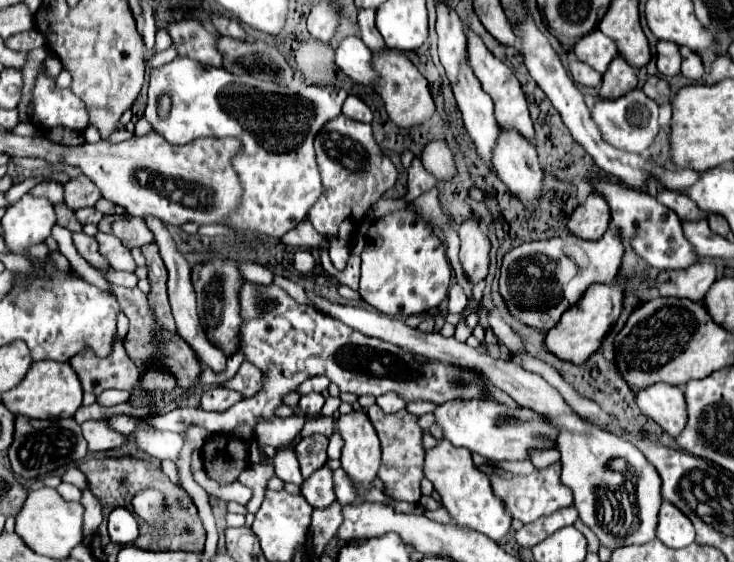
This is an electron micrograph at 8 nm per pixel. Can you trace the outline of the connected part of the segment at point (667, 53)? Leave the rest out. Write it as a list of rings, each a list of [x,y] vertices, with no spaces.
[[[658,41],[656,53],[658,53],[656,65],[658,65],[658,73],[662,77],[674,77],[674,75],[680,73],[680,53],[678,53],[676,43]]]

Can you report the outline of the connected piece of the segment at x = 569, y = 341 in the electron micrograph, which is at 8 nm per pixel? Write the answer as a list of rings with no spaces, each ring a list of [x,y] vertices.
[[[618,275],[616,283],[612,283],[612,285],[602,285],[602,283],[590,285],[586,289],[586,293],[582,295],[582,299],[576,305],[572,305],[570,311],[566,311],[562,315],[560,323],[556,323],[548,331],[548,335],[546,335],[548,351],[558,355],[560,359],[568,359],[568,361],[574,361],[578,365],[582,361],[586,361],[600,347],[604,335],[618,319],[618,315],[622,311],[624,295],[626,295],[626,279],[622,275]]]

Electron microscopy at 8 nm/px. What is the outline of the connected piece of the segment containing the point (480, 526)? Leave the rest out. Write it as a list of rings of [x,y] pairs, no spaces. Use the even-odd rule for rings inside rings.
[[[442,439],[434,449],[426,451],[426,479],[430,479],[434,489],[440,493],[442,505],[448,509],[454,525],[474,529],[494,541],[502,541],[506,537],[512,517],[504,503],[492,493],[488,475],[474,469],[468,449],[454,447],[450,441]]]

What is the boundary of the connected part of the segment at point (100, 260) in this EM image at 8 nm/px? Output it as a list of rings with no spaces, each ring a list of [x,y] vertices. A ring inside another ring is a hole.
[[[74,233],[74,245],[78,249],[78,253],[94,267],[94,269],[100,269],[100,271],[108,271],[110,269],[110,263],[106,261],[104,255],[100,255],[98,251],[98,243],[94,237],[88,237],[84,233]]]

